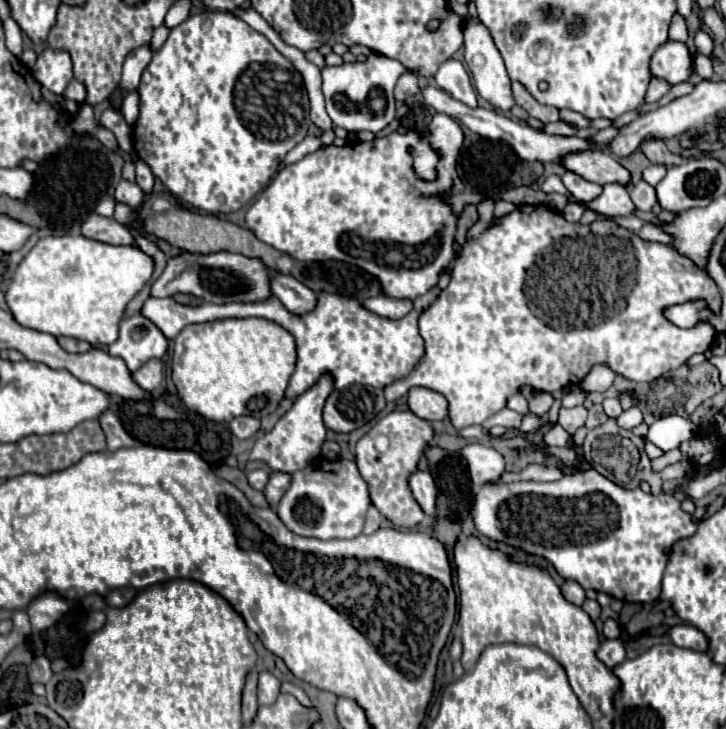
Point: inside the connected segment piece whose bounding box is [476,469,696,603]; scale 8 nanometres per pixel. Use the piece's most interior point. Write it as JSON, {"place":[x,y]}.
{"place":[608,539]}

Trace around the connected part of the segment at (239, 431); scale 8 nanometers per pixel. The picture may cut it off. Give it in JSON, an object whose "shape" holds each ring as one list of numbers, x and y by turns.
{"shape":[[236,417,230,421,230,431,238,439,250,439,260,429,260,421,256,417]]}

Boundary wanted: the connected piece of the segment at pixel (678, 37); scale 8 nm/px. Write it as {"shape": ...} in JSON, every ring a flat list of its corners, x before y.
{"shape":[[676,13,676,15,672,17,672,23,670,23,670,37,672,37,674,41,686,41,686,37,688,37,684,17,682,17,680,13]]}

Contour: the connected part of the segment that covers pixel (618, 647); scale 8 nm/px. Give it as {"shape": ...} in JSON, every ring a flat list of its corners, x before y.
{"shape":[[606,639,606,641,602,641,596,657,598,657,608,669,612,669,612,667,616,667,618,663,622,663,622,661,626,659,626,651,624,651,624,645,622,645,620,639]]}

